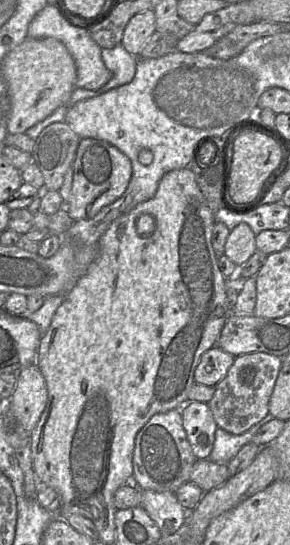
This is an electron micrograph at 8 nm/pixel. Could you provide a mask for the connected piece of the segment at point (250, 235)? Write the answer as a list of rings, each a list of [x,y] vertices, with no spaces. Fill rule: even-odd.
[[[238,224],[229,233],[223,254],[238,267],[241,267],[257,250],[255,236],[248,224]]]

